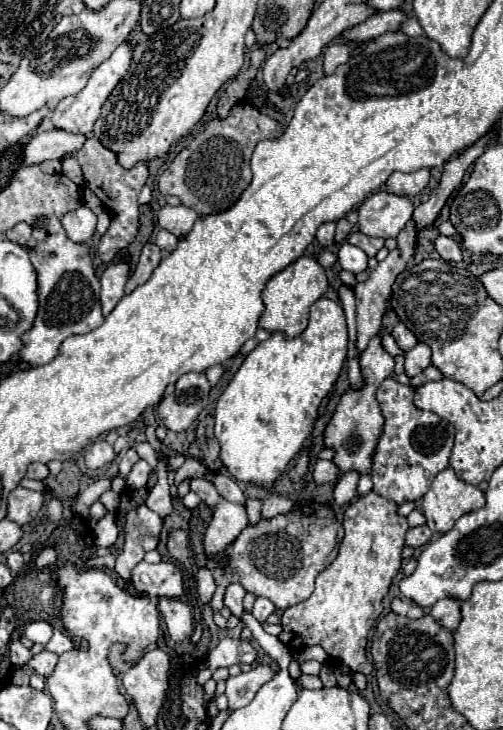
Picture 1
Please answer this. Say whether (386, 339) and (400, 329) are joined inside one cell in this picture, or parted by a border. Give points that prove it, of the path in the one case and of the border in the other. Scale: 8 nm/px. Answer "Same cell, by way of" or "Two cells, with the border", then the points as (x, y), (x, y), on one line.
Two cells, with the border (391, 334), (395, 338), (397, 345), (399, 345), (399, 347), (401, 348), (401, 351), (403, 351), (403, 355)

